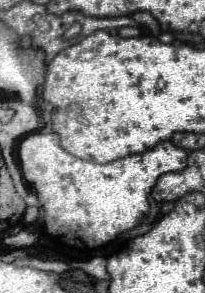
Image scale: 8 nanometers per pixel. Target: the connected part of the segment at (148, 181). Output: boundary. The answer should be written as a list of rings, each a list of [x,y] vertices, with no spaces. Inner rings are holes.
[[[34,132],[20,142],[18,156],[22,176],[36,190],[44,210],[46,232],[68,246],[86,244],[90,248],[100,248],[118,234],[134,228],[140,216],[150,212],[148,196],[156,180],[168,172],[182,172],[188,152],[166,140],[142,154],[132,154],[110,164],[96,164],[92,160],[74,158],[62,150],[54,132]]]

